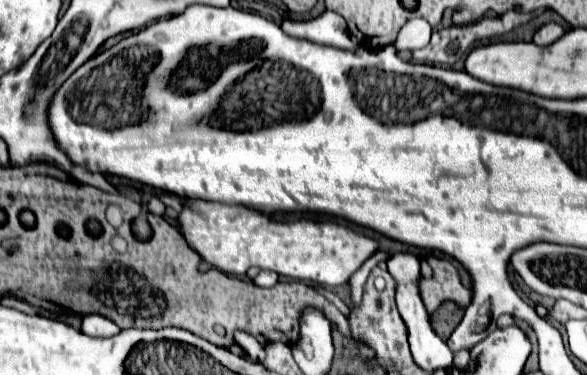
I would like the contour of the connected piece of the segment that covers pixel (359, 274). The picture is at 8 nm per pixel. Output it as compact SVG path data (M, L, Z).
M377 252L377 254L373 254L353 276L351 276L351 280L349 280L349 284L351 284L351 298L353 298L353 304L357 304L357 302L361 302L361 294L363 294L363 284L365 284L365 280L367 280L367 276L369 276L369 272L371 272L371 268L377 264L377 262L381 262L381 260L387 260L387 254L383 254L383 252Z

